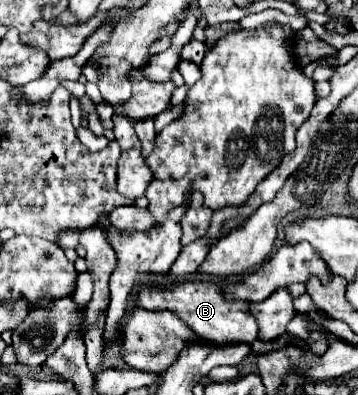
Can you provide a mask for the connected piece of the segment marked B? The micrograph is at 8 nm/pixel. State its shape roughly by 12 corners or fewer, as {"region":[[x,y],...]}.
{"region":[[213,283],[143,289],[139,307],[163,307],[201,339],[245,343],[269,353],[289,333],[261,341],[243,301],[227,301]]}

